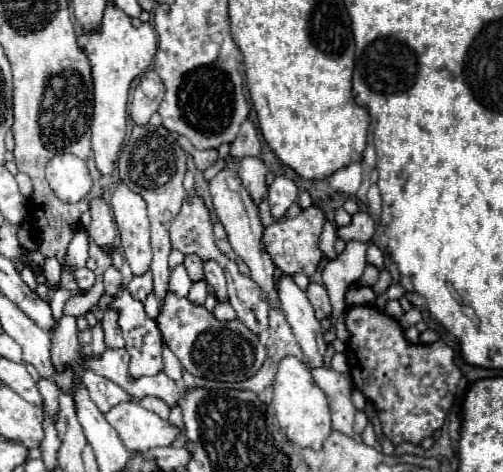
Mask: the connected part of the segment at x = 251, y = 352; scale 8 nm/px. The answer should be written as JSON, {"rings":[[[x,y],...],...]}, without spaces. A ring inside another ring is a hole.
{"rings":[[[170,290],[160,302],[156,324],[168,348],[194,376],[206,376],[222,382],[240,382],[254,376],[254,372],[258,372],[266,360],[264,344],[238,318],[222,322],[204,306],[194,304],[190,298],[180,298]]]}

